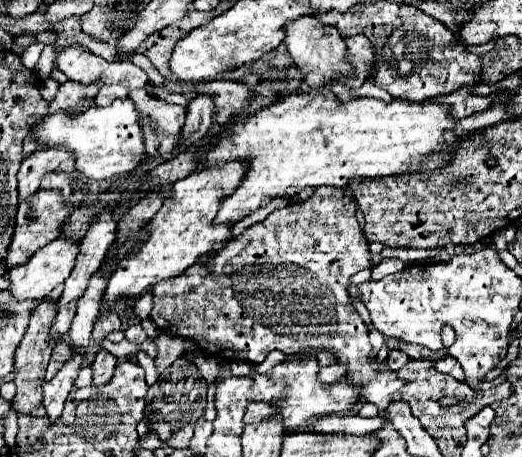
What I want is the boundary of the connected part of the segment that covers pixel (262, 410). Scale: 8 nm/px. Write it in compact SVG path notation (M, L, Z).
M252 402L252 404L248 404L248 408L246 408L244 422L246 422L246 424L254 424L254 422L260 422L260 420L266 420L272 412L274 412L274 406L272 406L272 404Z

